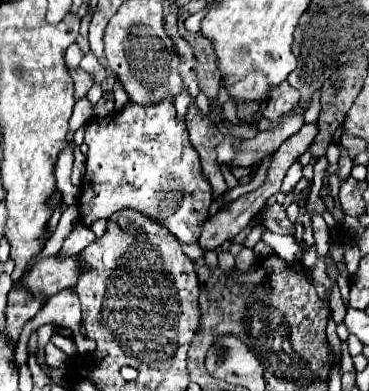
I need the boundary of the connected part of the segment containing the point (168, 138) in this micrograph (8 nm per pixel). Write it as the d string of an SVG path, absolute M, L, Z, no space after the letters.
M162 100L150 106L126 104L124 110L110 114L106 118L90 118L86 126L88 154L86 154L86 170L80 184L80 220L90 226L98 218L110 218L116 210L134 208L164 224L174 236L184 244L198 242L198 232L202 232L202 224L210 216L212 204L212 186L202 174L198 152L192 148L186 124L178 120L176 108L172 100Z

